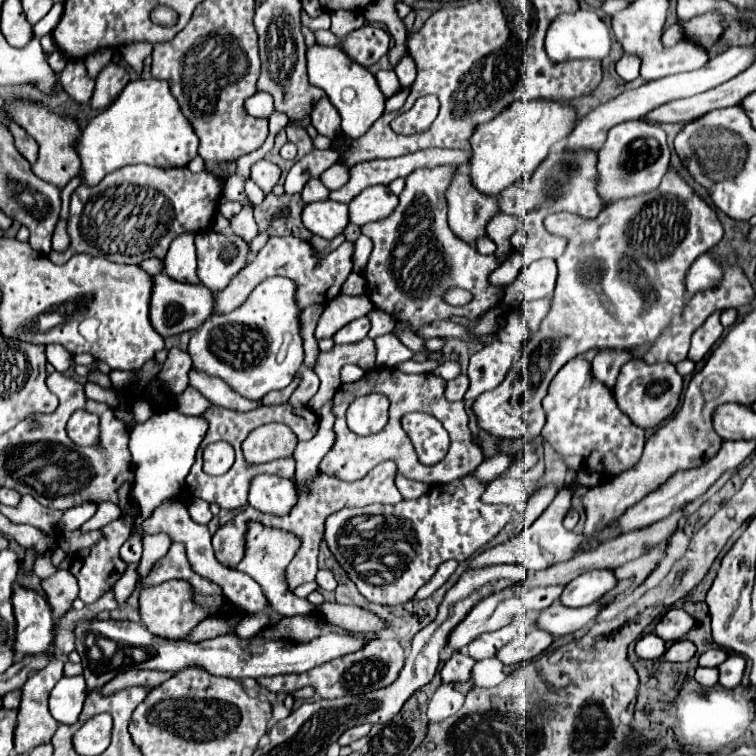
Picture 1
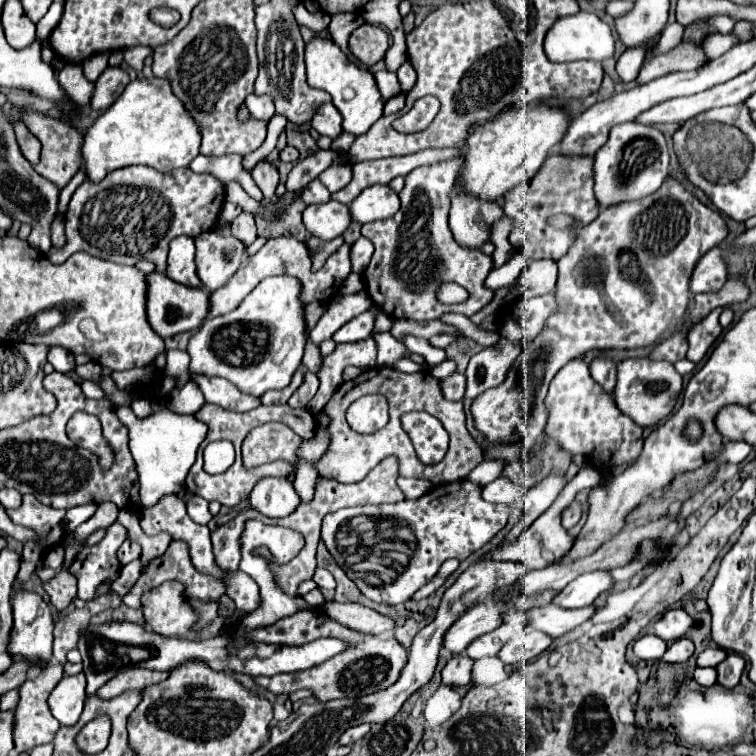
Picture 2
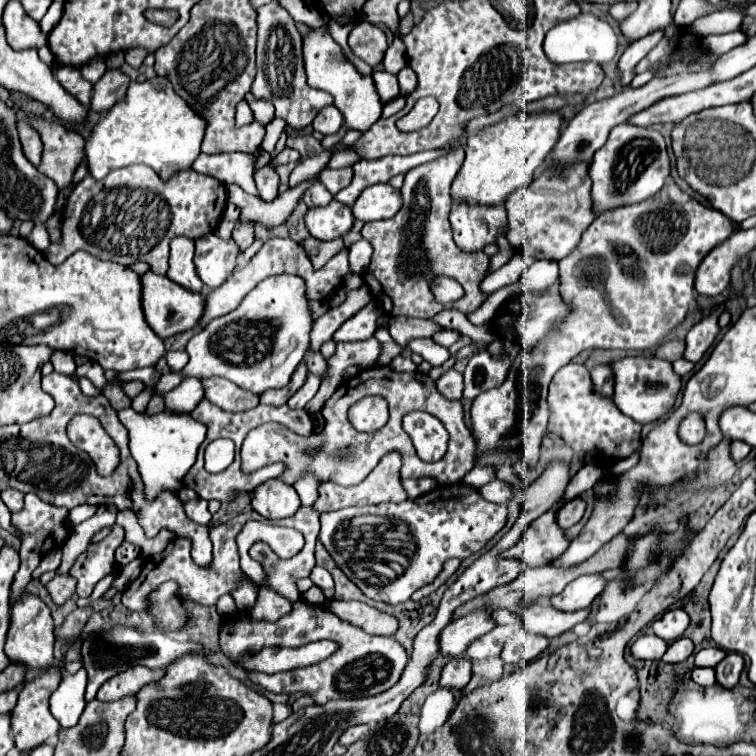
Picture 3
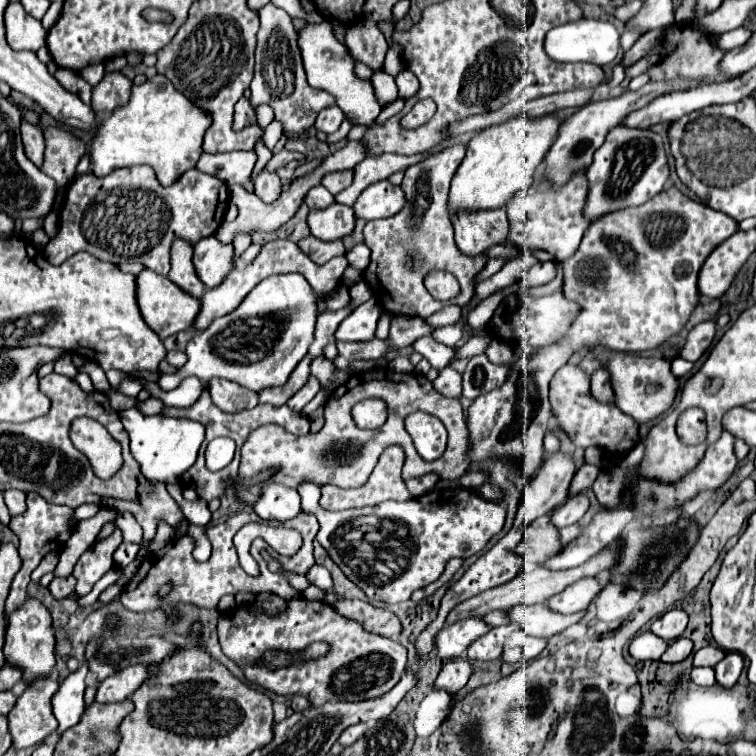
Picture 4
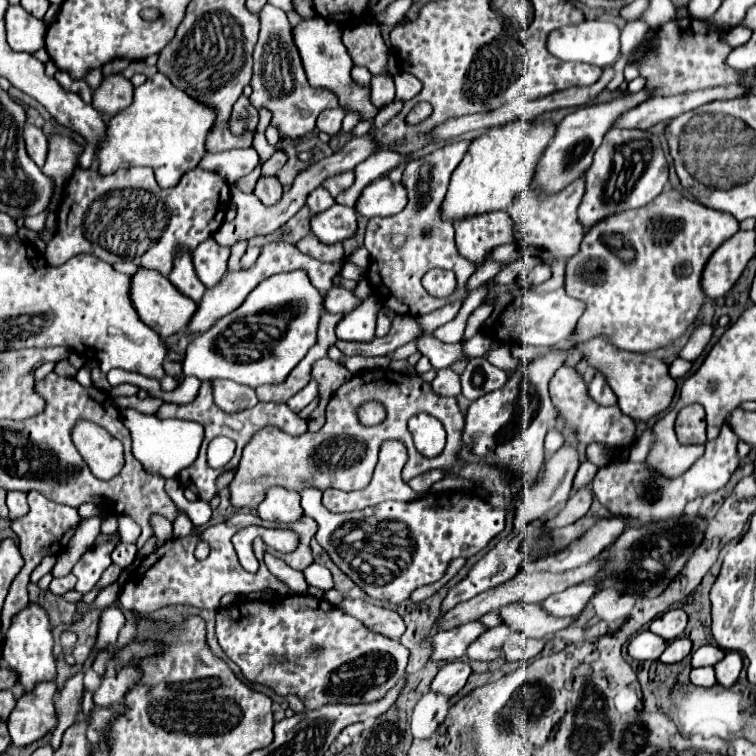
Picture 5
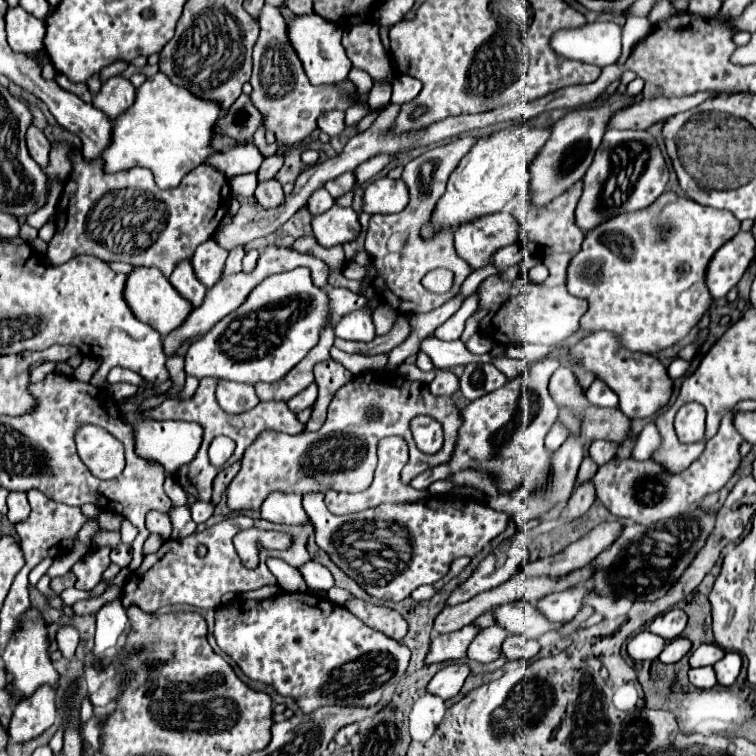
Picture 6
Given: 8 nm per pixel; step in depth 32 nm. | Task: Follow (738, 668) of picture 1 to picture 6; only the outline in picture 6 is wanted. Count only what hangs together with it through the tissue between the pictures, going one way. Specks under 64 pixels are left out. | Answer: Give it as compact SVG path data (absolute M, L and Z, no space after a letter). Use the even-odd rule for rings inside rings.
M726 652L722 660L714 664L714 672L718 676L718 684L722 686L732 686L740 674L742 668L742 658L736 652Z

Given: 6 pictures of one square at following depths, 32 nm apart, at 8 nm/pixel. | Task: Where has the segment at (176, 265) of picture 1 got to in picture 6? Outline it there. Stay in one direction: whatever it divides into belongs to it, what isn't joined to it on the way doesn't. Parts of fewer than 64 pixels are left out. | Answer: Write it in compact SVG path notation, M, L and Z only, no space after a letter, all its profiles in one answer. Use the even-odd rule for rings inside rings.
M186 260L180 262L180 266L176 266L176 272L172 272L170 282L180 292L180 296L186 298L194 308L198 308L202 304L202 300L206 296L206 288L196 280L190 262L186 262Z

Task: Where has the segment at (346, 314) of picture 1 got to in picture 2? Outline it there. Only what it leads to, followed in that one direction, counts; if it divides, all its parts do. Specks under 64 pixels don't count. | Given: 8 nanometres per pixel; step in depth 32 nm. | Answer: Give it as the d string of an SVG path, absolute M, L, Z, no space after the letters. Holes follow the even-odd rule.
M366 290L354 292L354 294L344 294L338 302L332 302L328 310L322 314L322 318L316 322L316 326L310 330L310 340L318 346L320 342L332 338L332 334L342 328L348 320L364 312L364 308L370 308L372 298L368 296Z

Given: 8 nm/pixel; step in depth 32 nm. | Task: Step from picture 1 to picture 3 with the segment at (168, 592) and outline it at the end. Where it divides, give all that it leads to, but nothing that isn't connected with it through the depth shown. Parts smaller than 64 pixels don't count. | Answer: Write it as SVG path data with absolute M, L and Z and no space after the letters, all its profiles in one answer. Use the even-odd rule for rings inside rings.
M166 582L156 592L152 592L152 608L150 612L158 618L158 626L166 632L180 630L186 622L186 612L176 600L176 584Z

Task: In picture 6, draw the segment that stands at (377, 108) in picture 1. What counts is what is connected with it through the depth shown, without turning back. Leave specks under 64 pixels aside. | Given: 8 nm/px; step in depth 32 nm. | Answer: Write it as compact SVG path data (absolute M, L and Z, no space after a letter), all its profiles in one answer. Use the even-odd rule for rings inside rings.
M316 12L312 14L296 14L292 18L286 18L286 32L292 48L296 50L300 62L304 64L304 72L312 84L334 84L344 78L348 78L348 72L352 68L344 46L340 44L342 38L342 28L332 24L330 20L318 16Z

